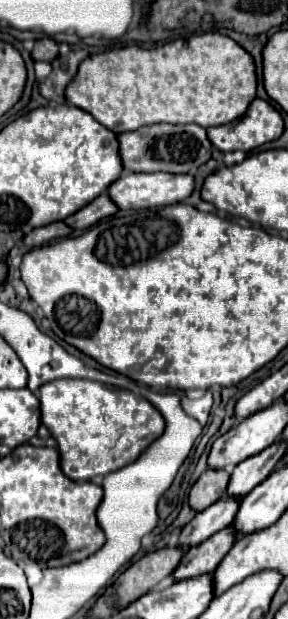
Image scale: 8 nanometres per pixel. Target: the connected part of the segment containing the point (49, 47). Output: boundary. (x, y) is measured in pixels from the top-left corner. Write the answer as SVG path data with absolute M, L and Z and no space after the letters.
M44 36L44 38L34 42L34 48L32 48L32 58L34 60L50 62L52 58L56 58L56 54L58 54L58 46L56 46L56 42L52 38Z

